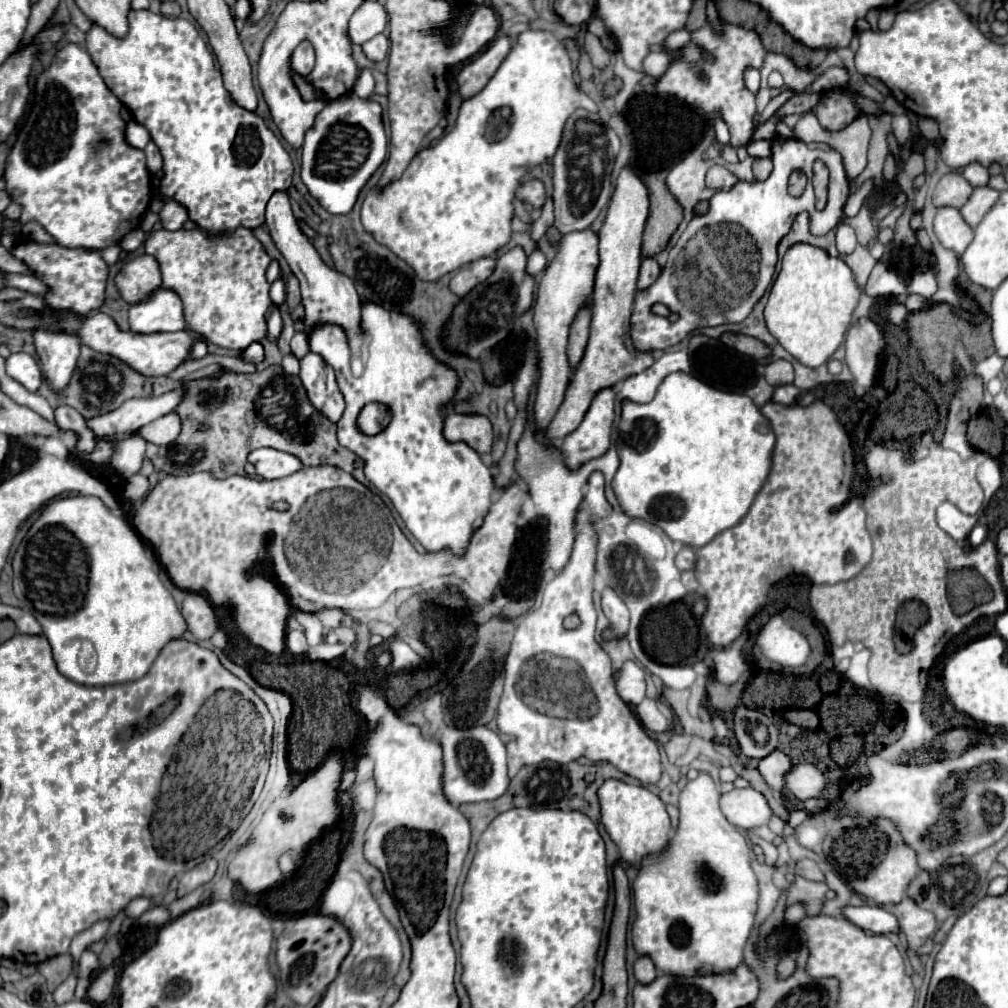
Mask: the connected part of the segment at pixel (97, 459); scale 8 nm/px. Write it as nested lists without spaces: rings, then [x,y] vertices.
[[[99,439],[99,451],[95,451],[95,455],[91,455],[91,459],[85,459],[85,461],[91,461],[95,465],[105,465],[111,461],[111,443],[107,443],[105,439]]]

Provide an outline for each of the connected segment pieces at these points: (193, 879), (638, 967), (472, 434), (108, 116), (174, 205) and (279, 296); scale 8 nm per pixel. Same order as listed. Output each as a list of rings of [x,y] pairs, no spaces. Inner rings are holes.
[[[209,859],[209,861],[205,861],[205,863],[201,863],[199,867],[183,873],[181,879],[179,879],[179,889],[177,889],[177,893],[179,893],[179,895],[187,895],[187,893],[195,891],[197,887],[209,883],[209,881],[213,879],[215,871],[217,871],[217,861],[215,861],[215,859]]]
[[[639,957],[639,959],[635,961],[635,979],[637,979],[637,983],[647,985],[647,983],[655,981],[655,977],[657,977],[657,971],[655,971],[651,959]]]
[[[447,413],[443,419],[443,437],[451,443],[463,441],[479,455],[491,451],[491,443],[493,443],[491,423],[481,415]]]
[[[67,43],[51,65],[37,75],[31,105],[5,161],[5,191],[13,203],[21,205],[21,223],[37,221],[61,247],[101,251],[105,245],[119,243],[135,221],[143,217],[151,203],[151,177],[145,167],[145,153],[125,141],[125,121],[119,111],[119,99],[107,89],[87,51]],[[103,139],[109,143],[97,143]]]
[[[157,195],[157,199],[163,201],[161,211],[159,211],[159,219],[161,219],[163,227],[169,229],[169,231],[177,231],[177,229],[181,229],[183,223],[189,219],[187,209],[185,209],[181,203],[177,203],[177,201],[169,199],[169,197],[161,197],[161,195]]]
[[[279,277],[275,283],[271,283],[269,295],[271,295],[271,301],[273,301],[275,305],[281,305],[281,303],[285,301],[285,281],[283,281],[281,277]]]

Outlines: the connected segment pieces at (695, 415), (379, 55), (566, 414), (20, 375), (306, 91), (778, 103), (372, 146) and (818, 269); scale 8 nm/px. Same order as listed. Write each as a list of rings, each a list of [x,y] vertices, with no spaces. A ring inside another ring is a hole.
[[[681,371],[663,379],[653,401],[645,405],[623,401],[619,431],[621,445],[617,453],[621,465],[611,487],[621,511],[661,527],[673,541],[681,541],[693,549],[707,545],[721,531],[735,527],[747,515],[771,471],[775,435],[753,401],[747,395],[713,389]]]
[[[373,37],[367,43],[363,43],[363,51],[369,59],[373,61],[383,61],[389,49],[389,39],[387,37]]]
[[[625,167],[617,179],[615,193],[609,203],[609,211],[605,217],[605,223],[599,231],[599,271],[595,277],[595,291],[593,291],[593,319],[591,319],[591,337],[585,349],[585,355],[575,369],[571,383],[567,387],[565,399],[547,425],[545,437],[547,439],[563,439],[569,433],[573,433],[589,405],[591,399],[607,387],[613,387],[615,383],[637,375],[639,371],[645,371],[655,361],[651,353],[637,351],[633,347],[631,335],[629,335],[629,319],[633,313],[633,301],[637,293],[637,273],[641,265],[641,235],[643,225],[649,215],[649,191],[643,185],[643,181],[635,175],[631,167]]]
[[[13,353],[7,359],[7,375],[19,381],[29,391],[37,391],[43,383],[39,365],[29,353]]]
[[[291,69],[291,79],[293,79],[293,83],[295,83],[295,87],[297,87],[297,91],[299,91],[299,95],[301,95],[303,101],[319,99],[319,93],[315,91],[315,87],[313,87],[311,83],[307,83],[307,81],[303,79],[303,75],[299,75],[297,71]]]
[[[791,89],[783,90],[777,97],[773,98],[761,115],[761,123],[773,116],[777,109],[787,102],[796,92]]]
[[[355,93],[343,95],[339,99],[327,101],[321,113],[315,117],[313,127],[305,133],[305,141],[301,147],[301,179],[307,185],[309,193],[321,203],[325,211],[331,215],[347,215],[363,185],[369,181],[369,177],[379,169],[379,165],[387,157],[387,135],[383,127],[383,109],[377,101],[361,99]]]
[[[795,243],[787,249],[783,257],[783,267],[777,275],[777,281],[773,283],[773,289],[769,293],[769,301],[765,305],[765,323],[771,335],[805,367],[819,367],[827,363],[833,353],[843,343],[847,325],[851,323],[853,309],[859,301],[861,289],[851,273],[851,269],[841,261],[839,257],[831,257],[827,251],[809,245],[809,243]]]

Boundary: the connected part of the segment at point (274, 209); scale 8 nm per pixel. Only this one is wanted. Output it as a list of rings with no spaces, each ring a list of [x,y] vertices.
[[[275,191],[271,199],[267,201],[265,209],[265,225],[269,227],[271,239],[275,247],[281,251],[281,255],[287,259],[291,271],[301,283],[301,295],[303,295],[303,307],[305,307],[305,333],[311,335],[311,331],[319,325],[339,325],[345,331],[349,349],[351,349],[351,371],[355,377],[363,373],[363,361],[361,361],[361,347],[365,343],[365,331],[361,329],[361,299],[357,295],[357,289],[353,281],[327,267],[315,247],[309,243],[309,239],[301,233],[289,205],[289,195],[285,191]]]

